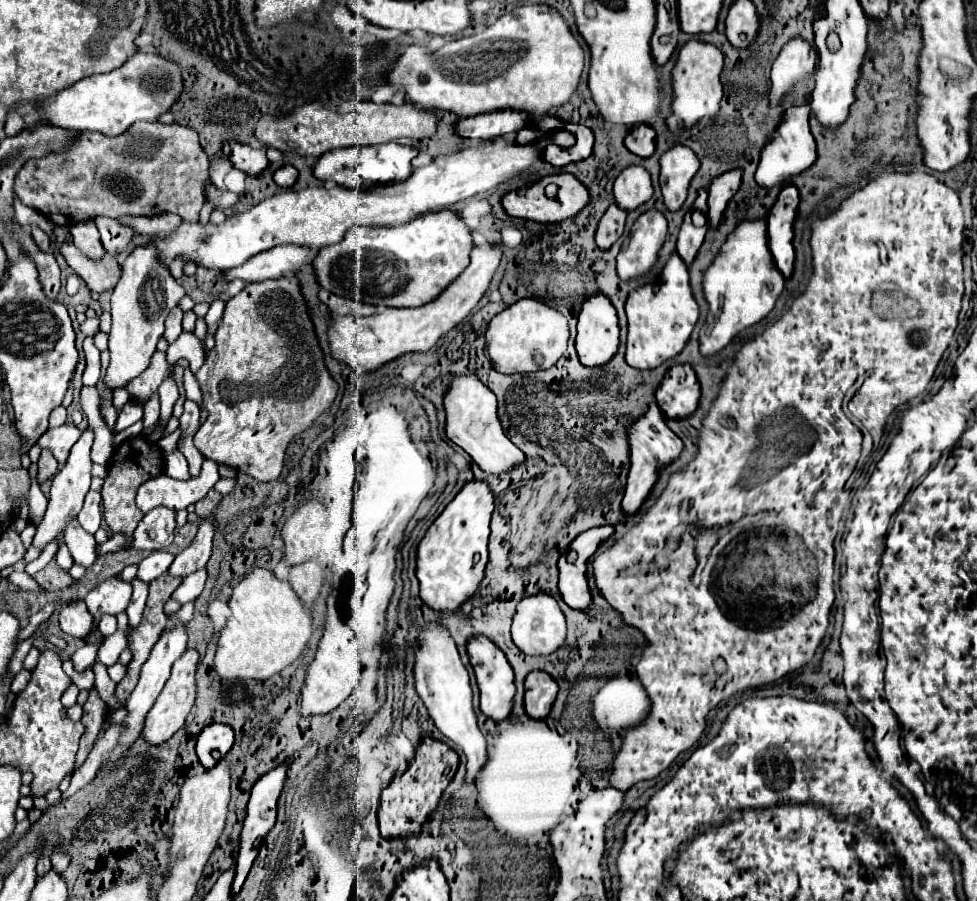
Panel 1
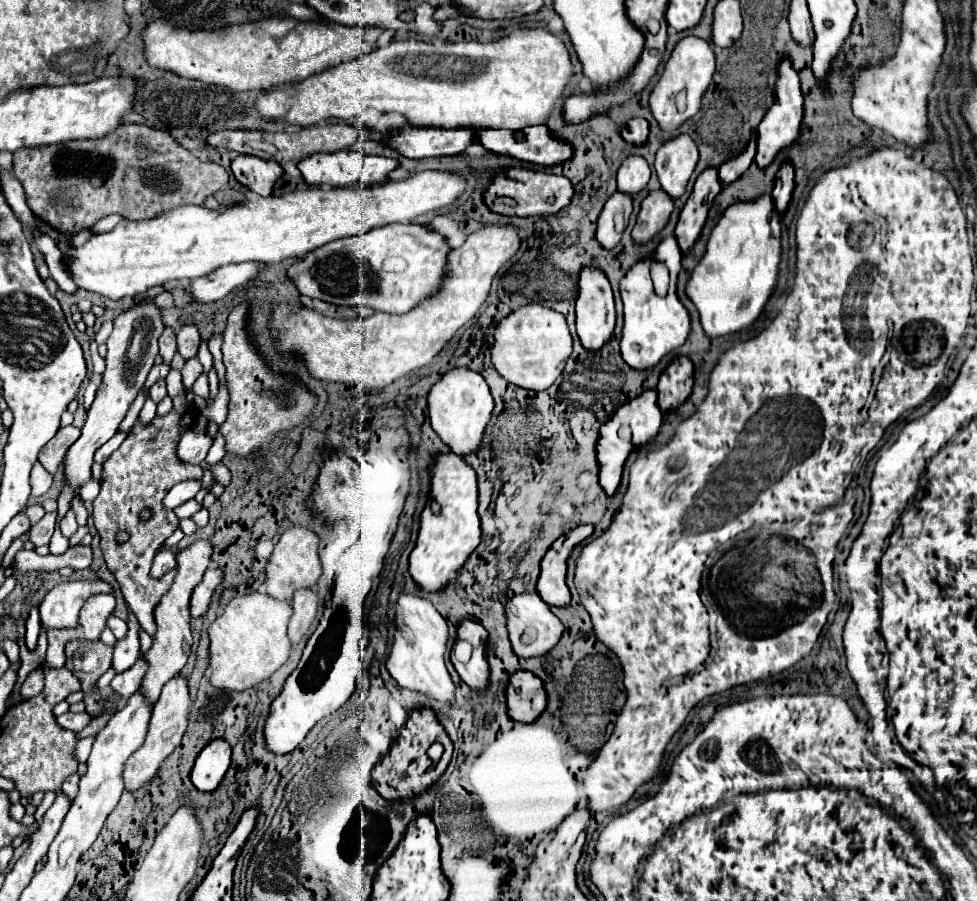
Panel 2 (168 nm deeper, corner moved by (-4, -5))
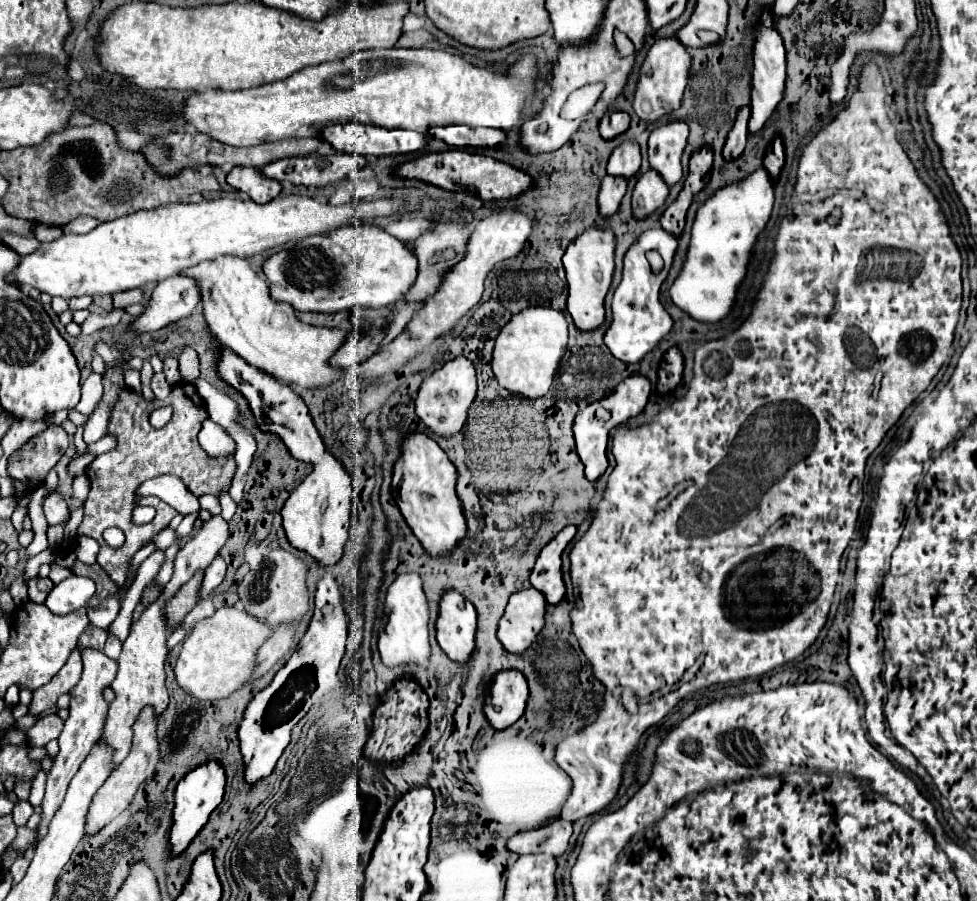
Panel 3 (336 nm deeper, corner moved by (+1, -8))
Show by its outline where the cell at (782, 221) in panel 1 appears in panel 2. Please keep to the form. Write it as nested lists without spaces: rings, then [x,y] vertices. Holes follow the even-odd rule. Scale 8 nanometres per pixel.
[[[783,161],[781,163],[781,169],[777,171],[777,177],[775,177],[775,187],[771,191],[771,195],[775,199],[775,205],[777,205],[777,209],[781,213],[789,205],[793,187],[795,187],[795,181],[793,181],[793,165],[791,165],[791,161]]]

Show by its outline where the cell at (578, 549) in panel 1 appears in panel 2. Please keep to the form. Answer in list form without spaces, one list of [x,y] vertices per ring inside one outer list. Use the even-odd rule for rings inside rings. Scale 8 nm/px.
[[[579,525],[567,533],[563,533],[551,549],[541,559],[541,575],[537,581],[537,593],[547,601],[549,605],[569,605],[571,593],[565,585],[565,571],[567,571],[567,557],[573,551],[575,545],[579,545],[583,539],[587,539],[593,533],[593,525]]]

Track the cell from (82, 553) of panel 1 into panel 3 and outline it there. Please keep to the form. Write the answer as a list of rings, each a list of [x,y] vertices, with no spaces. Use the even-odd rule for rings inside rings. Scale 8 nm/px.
[[[52,492],[46,500],[44,500],[44,514],[50,526],[56,524],[68,524],[70,520],[70,510],[66,506],[64,496],[60,496],[58,492]]]

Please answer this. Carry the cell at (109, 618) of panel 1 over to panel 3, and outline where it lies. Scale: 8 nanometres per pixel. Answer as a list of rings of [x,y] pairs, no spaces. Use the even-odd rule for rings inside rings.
[[[108,632],[108,642],[104,646],[104,654],[110,658],[118,658],[122,652],[122,640],[118,640],[112,632]]]

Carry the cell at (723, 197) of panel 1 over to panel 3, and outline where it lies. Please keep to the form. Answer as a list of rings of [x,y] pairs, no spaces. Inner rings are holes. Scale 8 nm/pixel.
[[[742,108],[740,116],[736,118],[736,124],[732,128],[732,132],[728,134],[728,140],[724,144],[724,160],[736,160],[744,154],[746,148],[746,140],[748,140],[748,120],[750,120],[750,108]]]

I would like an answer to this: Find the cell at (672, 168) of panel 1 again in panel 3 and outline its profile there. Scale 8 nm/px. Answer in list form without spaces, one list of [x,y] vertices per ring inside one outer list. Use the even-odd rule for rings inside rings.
[[[672,122],[656,128],[648,140],[650,168],[656,170],[668,186],[682,180],[682,154],[688,142],[688,126]]]

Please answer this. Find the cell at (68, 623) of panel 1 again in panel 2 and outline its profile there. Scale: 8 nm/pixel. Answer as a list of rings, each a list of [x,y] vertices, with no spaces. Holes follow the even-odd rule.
[[[67,581],[55,585],[39,607],[41,623],[47,629],[75,627],[83,603],[95,593],[111,593],[111,585],[105,581]]]

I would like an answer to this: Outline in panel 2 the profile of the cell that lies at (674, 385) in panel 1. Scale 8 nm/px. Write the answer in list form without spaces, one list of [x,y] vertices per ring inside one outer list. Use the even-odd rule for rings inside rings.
[[[675,357],[659,377],[657,395],[663,411],[675,409],[691,395],[693,389],[693,363],[689,357]]]

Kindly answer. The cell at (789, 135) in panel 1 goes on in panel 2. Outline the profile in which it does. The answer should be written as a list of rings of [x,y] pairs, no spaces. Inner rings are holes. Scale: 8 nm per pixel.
[[[783,57],[781,65],[777,65],[777,83],[775,83],[775,101],[767,109],[765,117],[761,119],[761,125],[757,127],[757,155],[755,161],[759,167],[765,167],[773,161],[773,157],[791,145],[801,131],[801,119],[803,119],[803,95],[799,89],[799,77],[795,69],[791,67],[789,57]]]

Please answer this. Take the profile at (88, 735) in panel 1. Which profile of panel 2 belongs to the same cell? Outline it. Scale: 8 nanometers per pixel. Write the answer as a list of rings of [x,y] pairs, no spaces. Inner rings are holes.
[[[101,639],[97,641],[71,641],[65,647],[67,663],[65,667],[81,679],[87,705],[87,713],[95,717],[103,709],[103,697],[95,689],[95,681],[111,667],[113,645],[105,645]]]

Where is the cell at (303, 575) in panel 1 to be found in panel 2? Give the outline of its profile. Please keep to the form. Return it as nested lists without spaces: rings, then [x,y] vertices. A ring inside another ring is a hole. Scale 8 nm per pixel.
[[[299,589],[293,597],[293,617],[291,617],[289,629],[287,629],[289,641],[297,643],[307,633],[309,625],[315,619],[315,613],[317,613],[317,595],[315,595],[315,591]]]

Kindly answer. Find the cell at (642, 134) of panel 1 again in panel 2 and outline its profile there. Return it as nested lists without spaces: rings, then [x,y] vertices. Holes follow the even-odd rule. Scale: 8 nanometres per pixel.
[[[633,117],[625,123],[625,127],[621,129],[621,137],[627,141],[627,143],[633,143],[633,145],[643,145],[647,141],[647,135],[649,135],[649,125],[645,119],[641,117]]]

